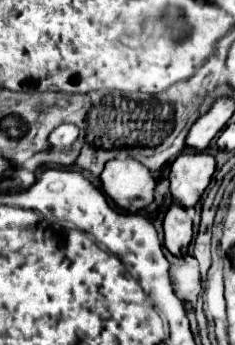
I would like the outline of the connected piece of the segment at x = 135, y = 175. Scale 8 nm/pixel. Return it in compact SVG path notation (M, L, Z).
M112 159L106 163L102 175L102 189L116 205L128 211L140 211L154 199L154 179L148 167L138 159Z

